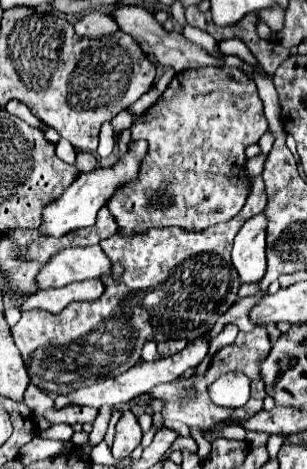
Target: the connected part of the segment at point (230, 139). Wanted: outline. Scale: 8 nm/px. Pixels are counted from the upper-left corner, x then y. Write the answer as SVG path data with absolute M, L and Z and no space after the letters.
M203 67L175 75L159 101L149 107L129 131L133 141L147 141L149 151L141 161L137 183L119 187L107 203L119 223L119 231L123 235L137 235L151 227L169 225L201 231L215 223L233 219L245 205L251 187L251 177L245 173L245 149L257 143L267 131L267 119L263 115L263 103L257 95L255 83L243 71L237 67Z

